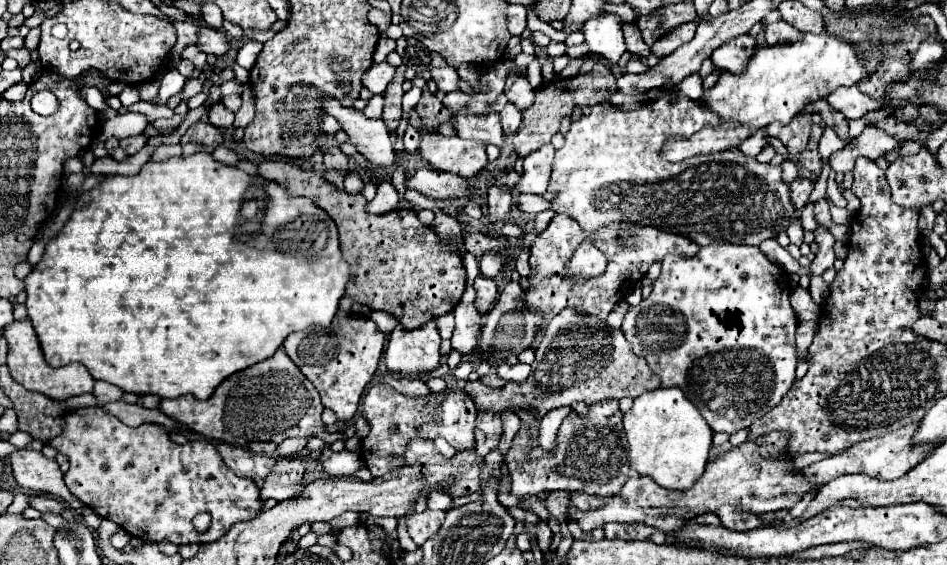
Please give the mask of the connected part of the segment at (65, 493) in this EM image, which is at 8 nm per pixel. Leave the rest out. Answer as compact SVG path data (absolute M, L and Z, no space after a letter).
M15 450L9 454L9 462L13 468L13 478L21 488L53 494L81 514L81 502L65 486L63 474L55 460L45 458L41 452Z

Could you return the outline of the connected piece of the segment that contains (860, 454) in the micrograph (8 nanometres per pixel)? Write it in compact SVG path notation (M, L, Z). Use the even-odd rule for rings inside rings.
M909 424L901 430L889 432L875 440L859 442L835 456L829 456L825 460L819 460L819 462L803 468L801 474L807 482L817 484L817 486L827 484L831 478L837 478L841 474L867 474L867 476L881 478L881 480L895 480L895 478L903 476L907 470L911 470L911 466L915 466L915 462L919 458L923 458L923 454L927 454L927 450L931 450L931 446L919 446L919 450L915 450L915 446L911 446L911 434L915 432L915 426L917 424Z

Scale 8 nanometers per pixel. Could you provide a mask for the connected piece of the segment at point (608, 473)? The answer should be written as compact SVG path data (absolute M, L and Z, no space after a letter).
M617 400L597 402L589 406L589 414L585 418L579 418L577 422L563 420L563 426L557 434L557 450L545 452L541 446L531 448L529 444L529 428L531 418L527 414L521 414L523 426L519 428L512 446L507 452L505 463L511 477L511 494L513 496L527 496L527 494L545 494L551 490L567 490L567 492L587 492L587 494L599 494L599 496L611 496L623 482L631 476L637 476L635 470L629 468L627 462L627 440L621 428L621 416L619 416L619 404Z

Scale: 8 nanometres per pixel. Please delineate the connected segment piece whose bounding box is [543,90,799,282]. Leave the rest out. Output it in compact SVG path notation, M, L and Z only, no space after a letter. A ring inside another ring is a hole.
M671 90L669 96L643 104L639 110L621 110L593 106L589 114L575 120L565 134L565 144L555 152L553 172L549 180L549 188L545 192L545 200L551 202L553 210L559 214L567 214L579 222L579 226L587 232L587 246L577 246L571 260L565 264L565 278L571 282L587 282L597 278L607 268L605 254L595 248L593 232L597 228L631 222L641 226L653 226L657 230L665 230L671 234L681 234L699 246L729 242L729 244L747 244L759 246L767 238L775 238L779 232L787 230L793 220L799 220L799 212L791 202L789 184L781 178L781 166L761 164L751 156L745 156L737 148L727 148L723 152L707 154L707 156L691 156L685 162L667 162L663 154L663 146L669 138L691 138L705 126L719 126L721 118L717 112L709 110L701 100L689 100L687 96Z

